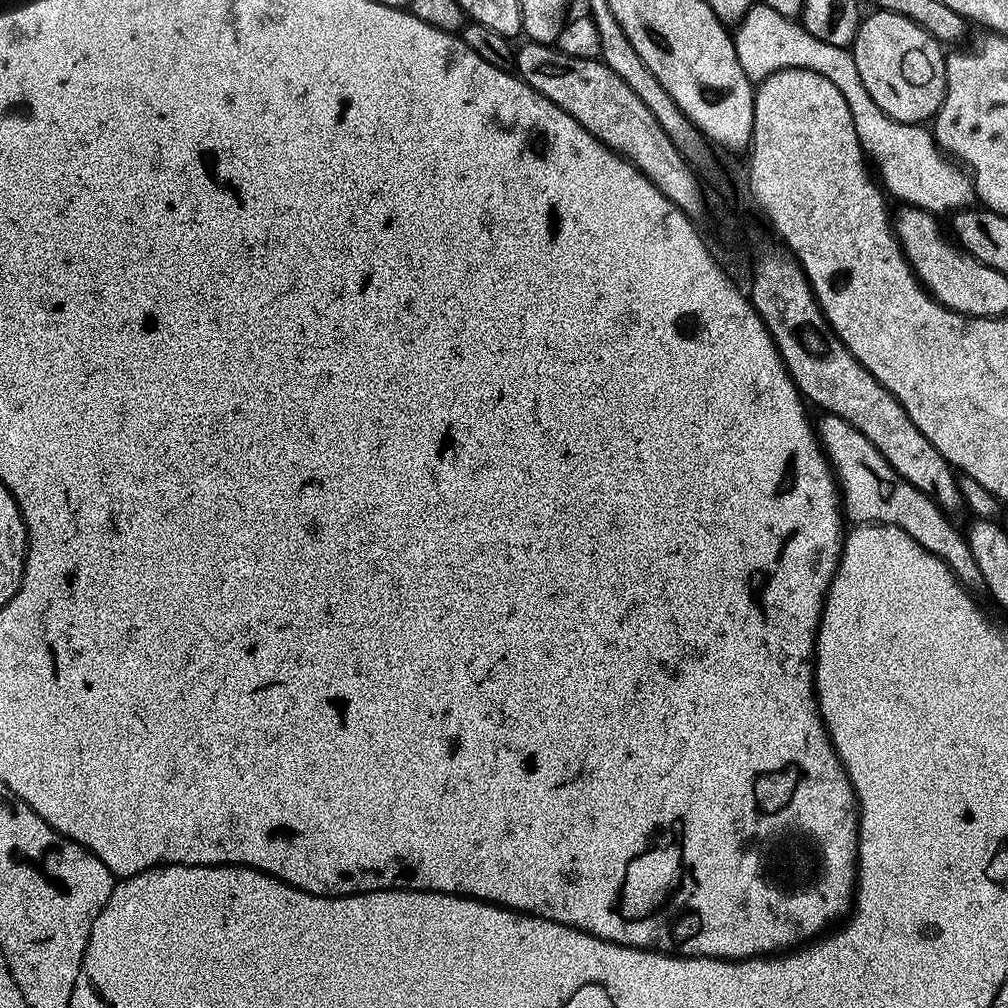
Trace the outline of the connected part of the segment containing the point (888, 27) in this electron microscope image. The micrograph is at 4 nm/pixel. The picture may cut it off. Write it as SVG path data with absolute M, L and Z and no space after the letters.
M872 10L872 13L865 15L858 26L858 34L854 38L851 49L854 62L858 66L858 74L874 102L890 118L907 124L923 125L935 117L936 111L944 101L946 82L946 59L945 49L922 26L910 22L910 18L902 18L902 14L890 14Z

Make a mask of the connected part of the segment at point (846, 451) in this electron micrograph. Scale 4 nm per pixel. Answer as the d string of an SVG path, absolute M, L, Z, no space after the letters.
M827 414L819 418L820 447L836 474L843 515L851 523L853 520L856 524L867 526L891 526L904 532L927 552L935 554L973 597L983 597L988 591L986 578L982 578L982 570L978 570L978 562L974 562L974 554L970 554L967 535L961 529L960 532L956 529L959 527L945 516L940 505L922 490L910 486L910 482L906 482L906 478L902 478L898 470L894 470L894 466L882 458L882 454L878 454L874 442L850 426L850 422Z

